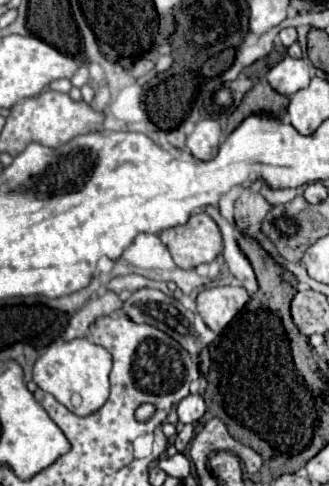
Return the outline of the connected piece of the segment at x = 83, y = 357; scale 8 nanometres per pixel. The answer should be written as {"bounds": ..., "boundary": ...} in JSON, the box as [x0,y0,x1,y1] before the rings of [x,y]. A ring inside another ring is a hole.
{"bounds":[34,338,112,414],"boundary":[[[74,338],[70,342],[48,346],[34,364],[34,382],[38,388],[50,392],[60,404],[74,414],[92,414],[106,400],[110,392],[108,374],[112,370],[112,356],[106,348],[90,342],[88,338]],[[80,396],[80,404],[74,398]]]}

